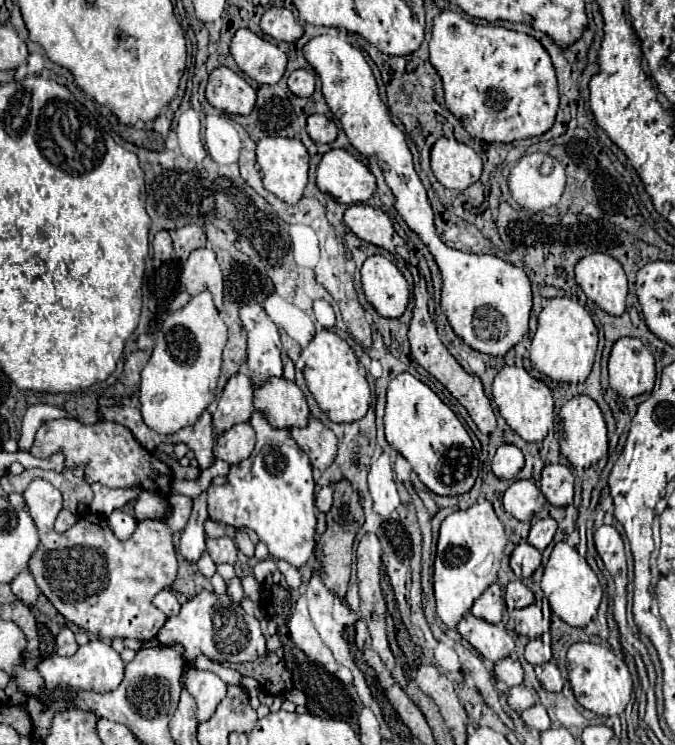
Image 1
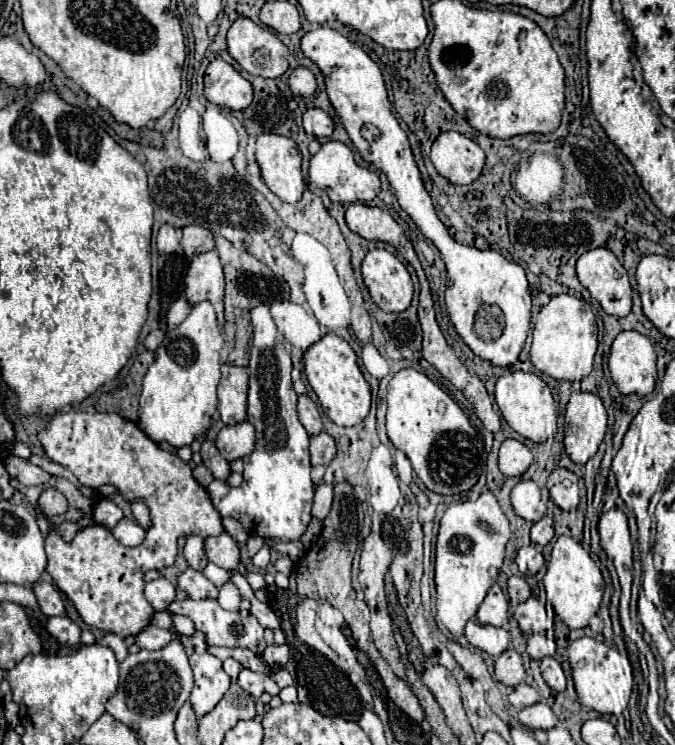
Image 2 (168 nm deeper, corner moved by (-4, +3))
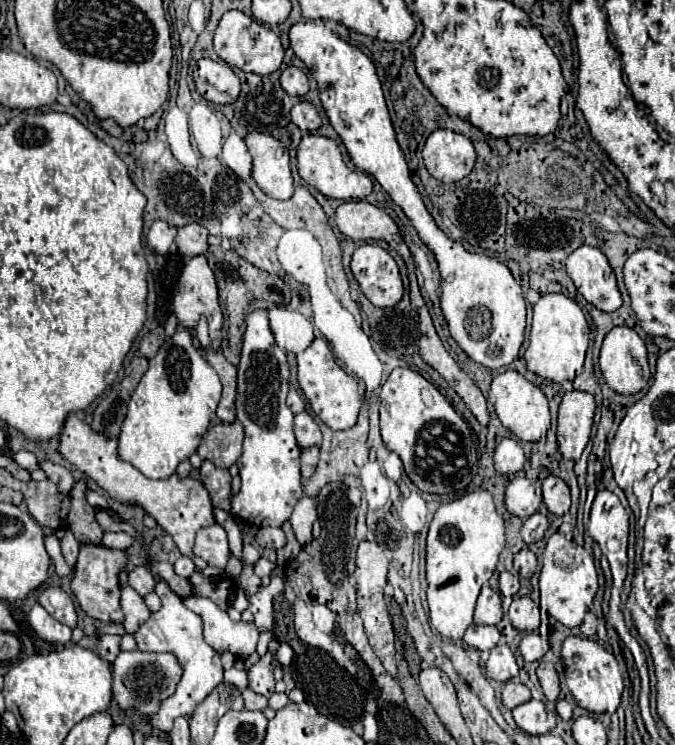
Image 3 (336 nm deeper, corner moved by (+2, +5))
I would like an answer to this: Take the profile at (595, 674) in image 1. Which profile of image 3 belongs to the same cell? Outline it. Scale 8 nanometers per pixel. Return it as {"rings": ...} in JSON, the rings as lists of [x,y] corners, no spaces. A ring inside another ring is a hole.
{"rings":[[[568,637],[561,646],[564,675],[576,703],[590,713],[614,713],[620,705],[624,683],[620,667],[612,653],[586,637]]]}

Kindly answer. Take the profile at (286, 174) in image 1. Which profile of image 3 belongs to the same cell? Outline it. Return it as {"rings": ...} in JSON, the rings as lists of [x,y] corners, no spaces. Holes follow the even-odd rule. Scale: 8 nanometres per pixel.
{"rings":[[[248,133],[248,151],[252,155],[252,177],[258,187],[274,199],[290,199],[294,193],[288,147],[272,135]]]}

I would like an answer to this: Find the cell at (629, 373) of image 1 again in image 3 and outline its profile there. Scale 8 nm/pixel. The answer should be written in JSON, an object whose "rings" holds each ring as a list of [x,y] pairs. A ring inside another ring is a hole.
{"rings":[[[614,327],[602,343],[600,349],[600,369],[610,389],[614,389],[620,395],[632,395],[642,391],[650,381],[650,367],[646,357],[646,345],[638,337],[638,333],[630,327]]]}

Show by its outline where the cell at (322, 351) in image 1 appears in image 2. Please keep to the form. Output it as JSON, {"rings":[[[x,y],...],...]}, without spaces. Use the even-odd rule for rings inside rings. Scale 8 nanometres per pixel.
{"rings":[[[326,333],[318,343],[314,343],[304,353],[304,373],[308,385],[318,397],[322,411],[330,421],[342,427],[358,425],[370,411],[370,385],[366,383],[362,371],[356,365],[356,355],[352,347],[336,333]]]}

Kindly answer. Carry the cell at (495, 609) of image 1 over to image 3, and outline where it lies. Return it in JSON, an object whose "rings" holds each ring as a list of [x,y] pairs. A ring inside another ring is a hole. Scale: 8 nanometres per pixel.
{"rings":[[[486,583],[480,591],[476,611],[474,611],[474,623],[476,625],[498,625],[502,619],[502,605],[500,595]]]}

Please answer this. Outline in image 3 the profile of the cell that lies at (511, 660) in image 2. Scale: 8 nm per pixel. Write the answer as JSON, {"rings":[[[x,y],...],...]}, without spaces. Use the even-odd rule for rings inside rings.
{"rings":[[[506,643],[496,645],[490,651],[490,657],[486,661],[486,675],[494,681],[510,681],[518,675],[518,665],[516,665],[516,657],[510,651],[510,647]]]}

